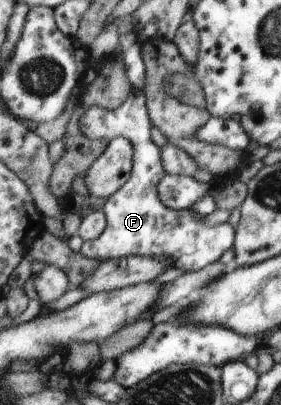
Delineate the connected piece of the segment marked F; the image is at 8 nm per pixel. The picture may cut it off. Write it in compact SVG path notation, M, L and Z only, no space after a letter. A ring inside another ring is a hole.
M140 89L130 92L130 96L120 108L108 109L94 106L80 116L81 131L90 140L113 139L122 135L134 145L133 167L130 178L108 197L102 212L108 217L108 226L98 239L84 241L80 254L101 262L106 259L118 259L124 256L168 256L172 268L186 272L196 272L219 260L220 256L235 243L236 230L230 223L210 226L202 222L202 215L194 210L170 210L162 204L158 196L158 183L164 178L165 167L162 164L161 149L152 141L145 92Z

